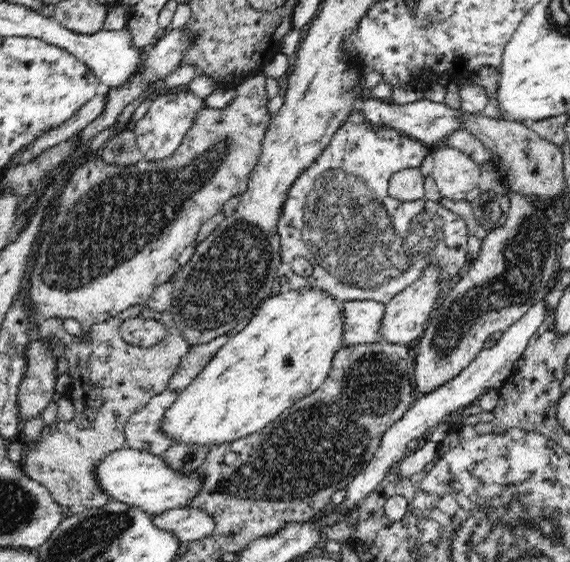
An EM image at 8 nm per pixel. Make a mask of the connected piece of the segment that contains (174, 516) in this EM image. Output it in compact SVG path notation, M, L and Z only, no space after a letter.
M186 505L155 515L152 523L159 530L176 536L183 545L211 535L215 528L212 516L204 510Z

